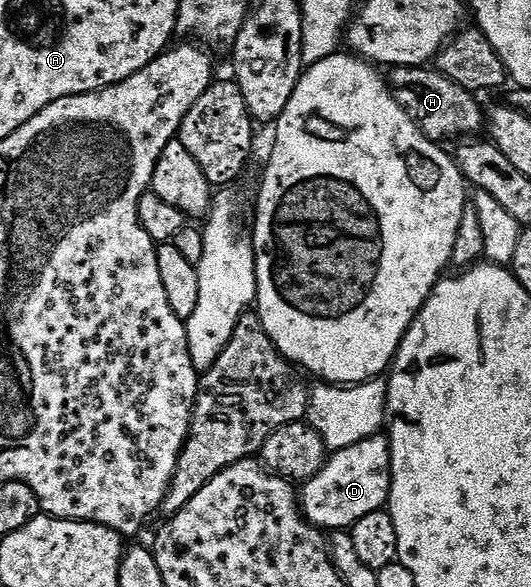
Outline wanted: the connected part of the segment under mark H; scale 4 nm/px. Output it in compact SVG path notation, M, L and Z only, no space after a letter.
M434 67L397 68L390 73L389 85L391 92L409 118L430 140L446 142L454 136L471 138L482 133L485 128L485 108L478 104L476 93L457 86L445 74L441 74Z

